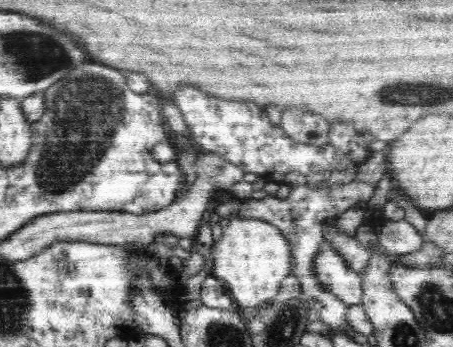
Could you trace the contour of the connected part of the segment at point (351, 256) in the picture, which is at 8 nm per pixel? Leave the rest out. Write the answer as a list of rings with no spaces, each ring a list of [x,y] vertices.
[[[329,221],[323,223],[322,235],[335,252],[338,252],[349,268],[360,273],[367,268],[371,253],[354,236],[349,236],[342,229],[337,229]]]

